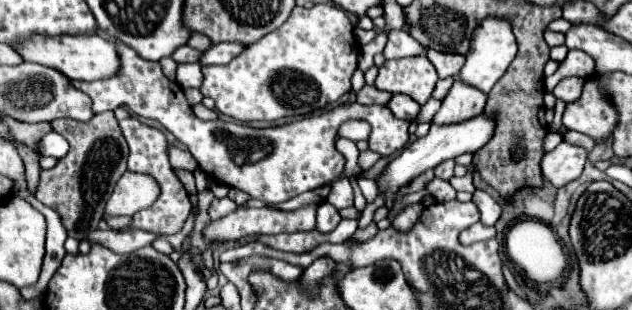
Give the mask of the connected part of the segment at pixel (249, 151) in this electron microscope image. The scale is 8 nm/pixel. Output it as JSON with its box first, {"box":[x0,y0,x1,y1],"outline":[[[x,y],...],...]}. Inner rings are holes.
{"box":[71,39,409,207],"outline":[[[109,39],[117,47],[121,59],[121,71],[109,79],[99,81],[71,81],[73,87],[83,91],[93,101],[93,113],[113,111],[121,105],[129,107],[135,115],[153,119],[161,123],[169,133],[177,137],[183,145],[187,145],[189,153],[199,163],[199,169],[211,175],[215,181],[241,189],[249,193],[253,199],[263,201],[289,201],[299,193],[329,185],[329,201],[333,205],[349,207],[353,205],[353,187],[349,179],[339,179],[345,159],[335,149],[337,129],[347,119],[365,119],[371,125],[369,147],[383,157],[389,157],[401,151],[409,141],[409,121],[397,119],[389,107],[381,105],[339,105],[333,110],[325,110],[319,115],[307,115],[293,119],[287,125],[271,127],[271,129],[253,129],[239,123],[225,121],[199,121],[193,115],[191,105],[187,103],[183,89],[177,81],[171,81],[163,75],[159,63],[143,61],[131,47],[125,47],[121,41]]]}

